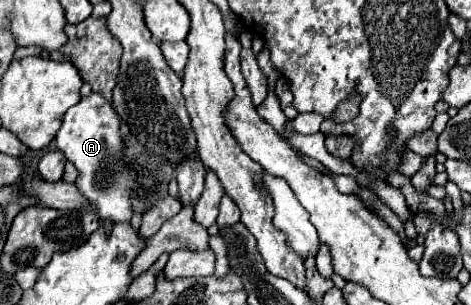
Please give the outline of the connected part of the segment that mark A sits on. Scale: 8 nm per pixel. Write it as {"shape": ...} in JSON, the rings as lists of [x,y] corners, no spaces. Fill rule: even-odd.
{"shape":[[[91,93],[87,99],[81,99],[73,105],[65,117],[63,125],[55,137],[57,149],[77,167],[79,179],[75,181],[81,193],[89,199],[85,211],[95,211],[101,219],[111,219],[115,223],[129,223],[133,211],[129,211],[129,191],[133,183],[133,173],[123,165],[123,141],[119,133],[119,117],[113,111],[111,103],[97,93]]]}

